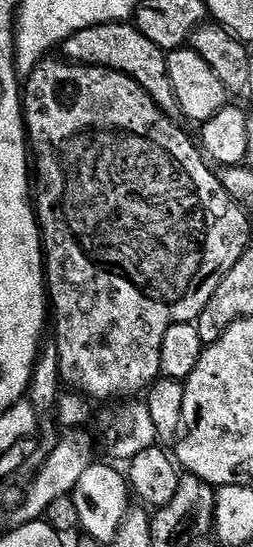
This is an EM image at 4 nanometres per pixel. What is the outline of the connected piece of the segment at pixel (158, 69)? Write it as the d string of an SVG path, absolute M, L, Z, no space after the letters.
M131 22L90 25L90 29L78 29L62 44L62 55L67 62L81 63L83 67L105 67L130 77L166 113L166 117L177 121L184 119L182 109L174 97L174 85L170 85L168 52L163 51L150 37L142 37L140 30Z

